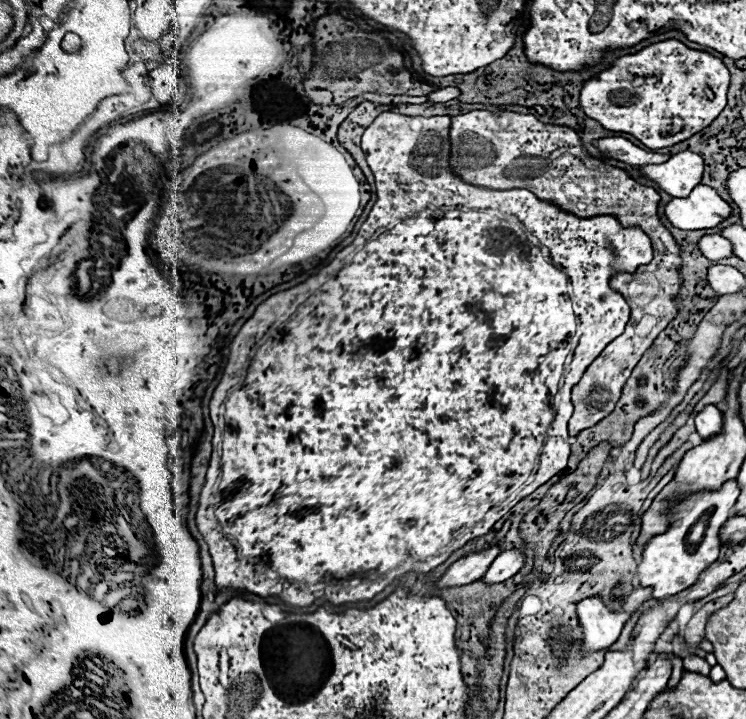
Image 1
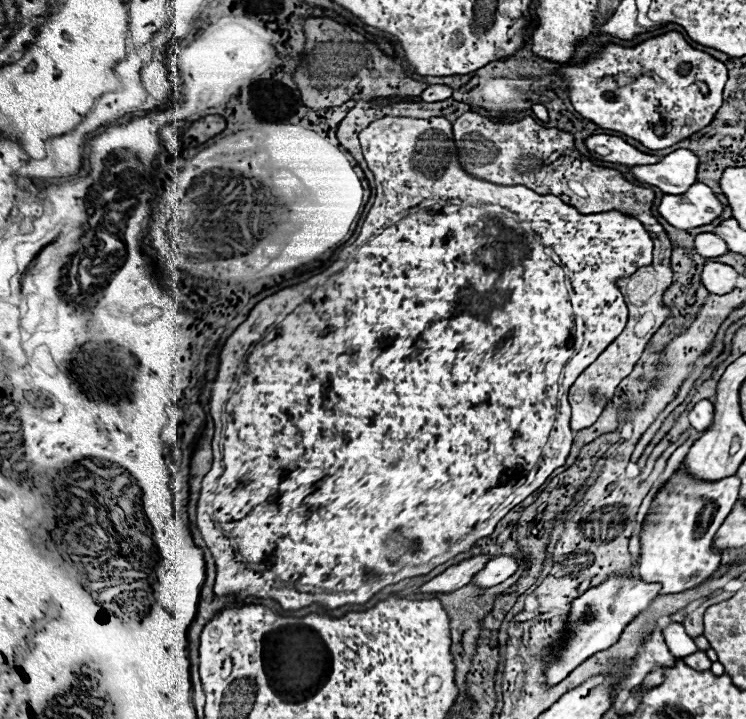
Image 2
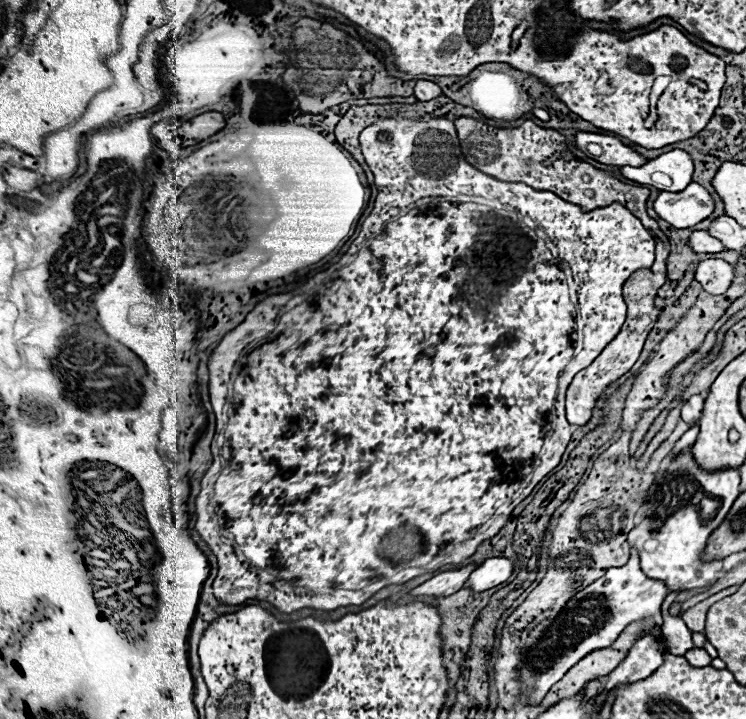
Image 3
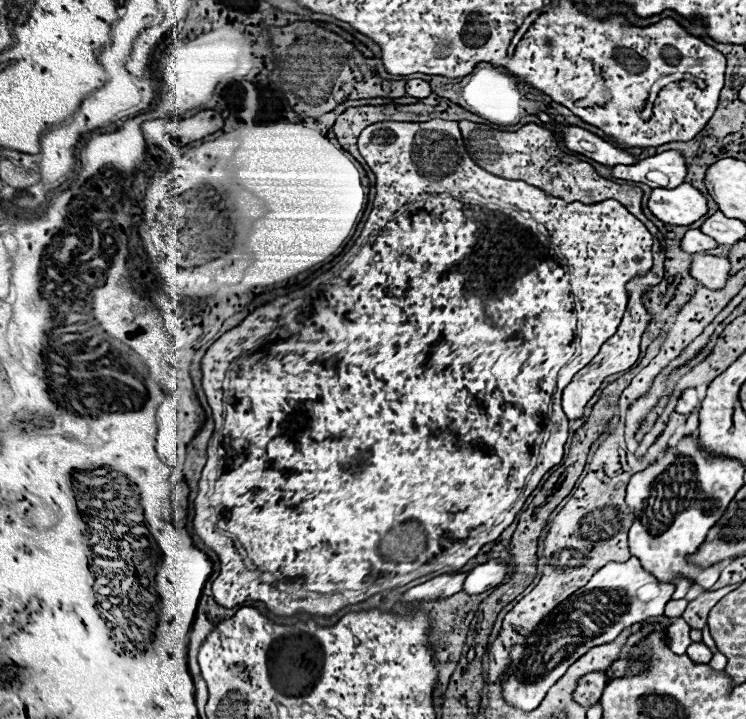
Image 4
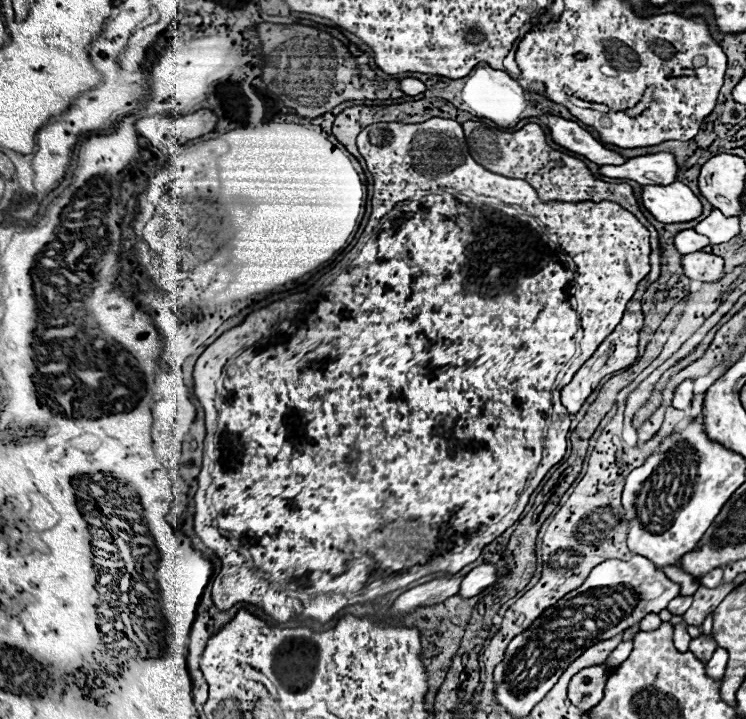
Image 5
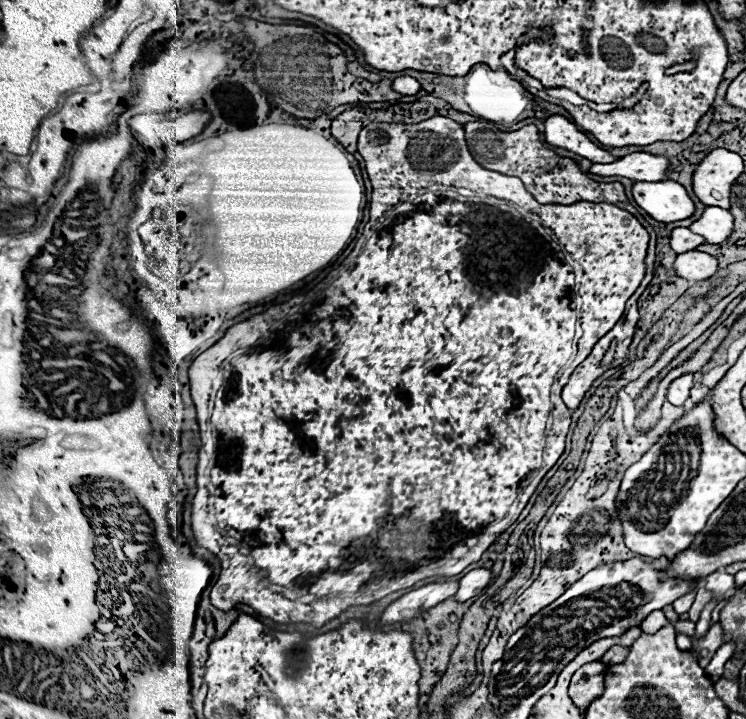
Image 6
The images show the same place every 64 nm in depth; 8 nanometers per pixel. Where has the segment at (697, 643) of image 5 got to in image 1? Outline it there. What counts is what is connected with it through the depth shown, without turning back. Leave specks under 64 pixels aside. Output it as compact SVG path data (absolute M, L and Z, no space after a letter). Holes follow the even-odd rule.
M686 656L684 658L684 670L698 672L698 674L710 674L710 664L702 656Z

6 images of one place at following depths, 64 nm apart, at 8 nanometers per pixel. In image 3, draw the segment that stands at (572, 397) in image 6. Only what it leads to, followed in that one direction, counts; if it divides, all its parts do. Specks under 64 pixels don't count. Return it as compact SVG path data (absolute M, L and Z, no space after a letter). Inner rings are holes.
M632 302L632 306L628 306L628 316L624 326L620 328L620 334L608 342L608 346L602 350L602 354L584 370L580 370L580 374L576 374L576 378L570 382L568 390L566 390L566 418L570 424L586 424L592 416L594 410L594 402L602 396L602 392L614 382L618 380L622 374L630 372L632 364L638 360L644 340L648 336L648 332L652 330L654 322L658 318L658 310L652 306L640 306L640 302Z

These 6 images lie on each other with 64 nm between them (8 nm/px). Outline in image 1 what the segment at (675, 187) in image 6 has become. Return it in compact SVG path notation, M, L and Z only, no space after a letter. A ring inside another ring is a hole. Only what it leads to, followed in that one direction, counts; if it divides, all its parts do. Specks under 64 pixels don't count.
M698 184L688 198L672 198L664 206L666 218L680 230L716 228L730 216L730 210L718 192L706 184Z

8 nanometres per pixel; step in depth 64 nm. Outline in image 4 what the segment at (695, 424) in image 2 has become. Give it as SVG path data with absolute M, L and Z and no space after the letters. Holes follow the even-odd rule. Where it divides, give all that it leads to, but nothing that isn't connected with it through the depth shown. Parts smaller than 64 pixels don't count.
M686 388L686 390L680 394L678 402L676 402L676 412L680 412L680 414L690 414L696 406L698 406L696 390L694 390L694 388Z

